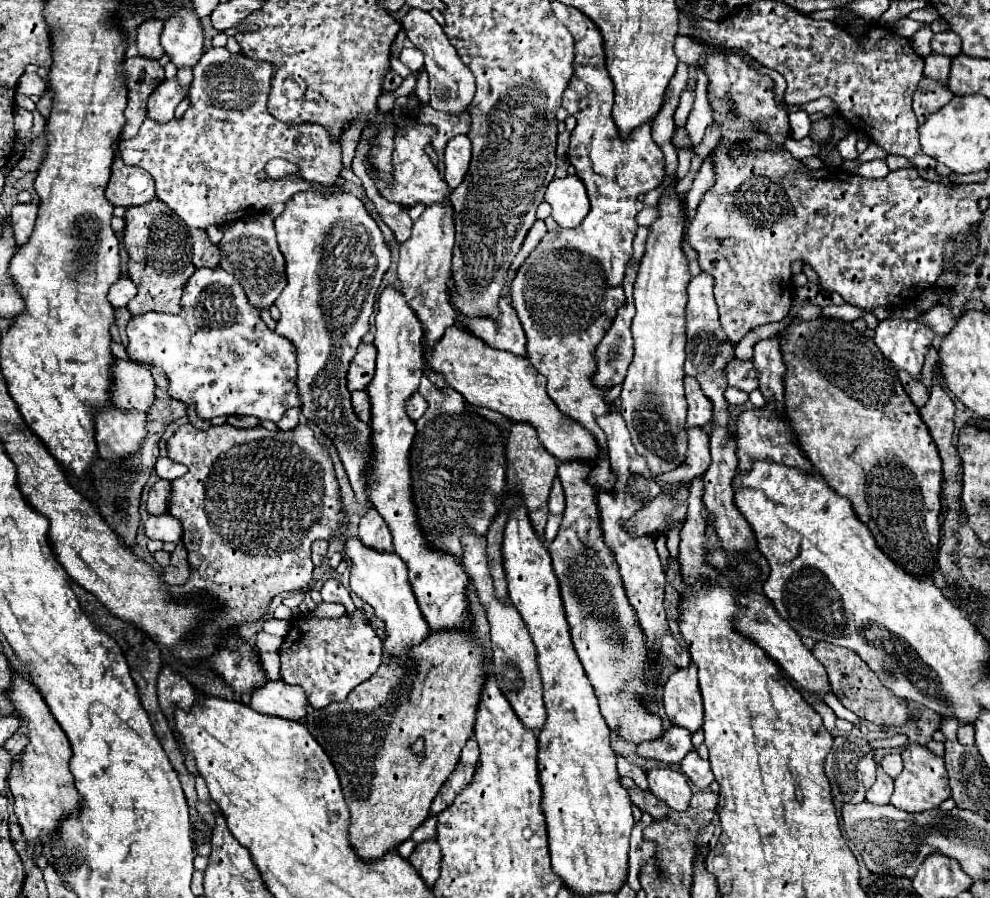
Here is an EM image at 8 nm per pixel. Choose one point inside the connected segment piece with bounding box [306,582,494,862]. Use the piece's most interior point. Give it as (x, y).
(435, 696)

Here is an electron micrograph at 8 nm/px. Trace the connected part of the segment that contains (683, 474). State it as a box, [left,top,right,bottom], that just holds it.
[654,428,710,486]

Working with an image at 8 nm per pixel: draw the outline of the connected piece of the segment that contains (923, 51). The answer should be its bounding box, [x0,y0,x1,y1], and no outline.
[912,24,932,58]

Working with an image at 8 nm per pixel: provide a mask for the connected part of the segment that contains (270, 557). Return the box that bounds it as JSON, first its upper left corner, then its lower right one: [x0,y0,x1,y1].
[168,424,348,666]

